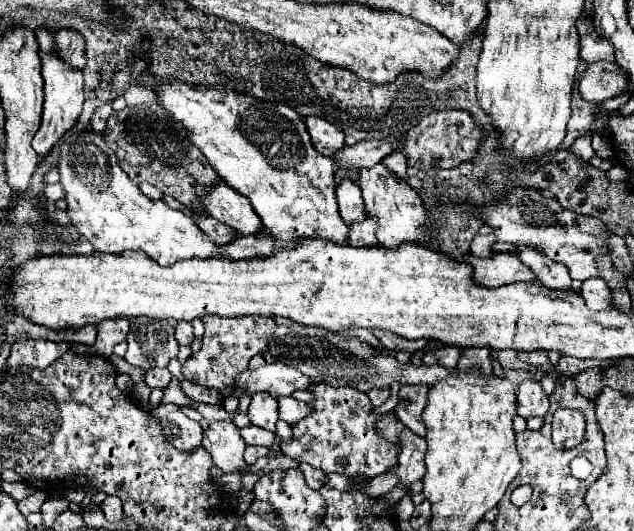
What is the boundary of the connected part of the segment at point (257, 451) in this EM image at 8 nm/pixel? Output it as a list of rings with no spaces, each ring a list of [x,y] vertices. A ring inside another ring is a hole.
[[[246,446],[246,452],[244,452],[244,460],[246,460],[246,466],[252,466],[256,462],[260,462],[262,458],[268,456],[268,448],[264,446]]]

